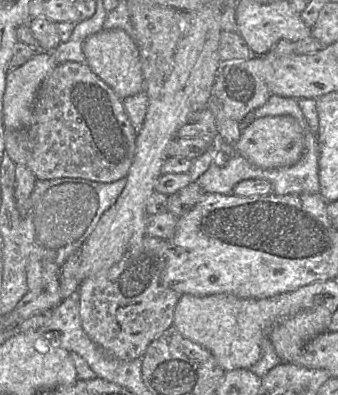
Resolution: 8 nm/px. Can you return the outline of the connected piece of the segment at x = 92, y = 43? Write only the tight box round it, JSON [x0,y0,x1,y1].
[83,29,144,99]

